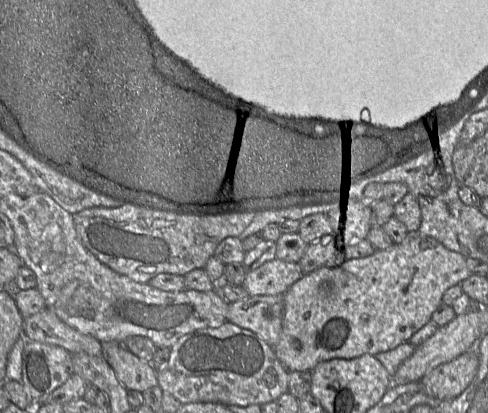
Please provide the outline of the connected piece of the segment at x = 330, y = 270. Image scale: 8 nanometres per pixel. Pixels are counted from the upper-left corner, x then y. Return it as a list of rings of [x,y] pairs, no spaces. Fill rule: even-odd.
[[[419,234],[371,256],[318,268],[284,293],[282,331],[274,353],[288,371],[311,372],[322,361],[392,350],[431,320],[447,289],[472,274],[463,255]]]

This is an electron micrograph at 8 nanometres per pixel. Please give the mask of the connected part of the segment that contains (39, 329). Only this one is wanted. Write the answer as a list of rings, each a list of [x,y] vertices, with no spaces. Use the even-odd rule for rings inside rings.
[[[46,308],[23,320],[23,337],[27,341],[62,347],[72,355],[102,356],[100,341],[71,328]]]

